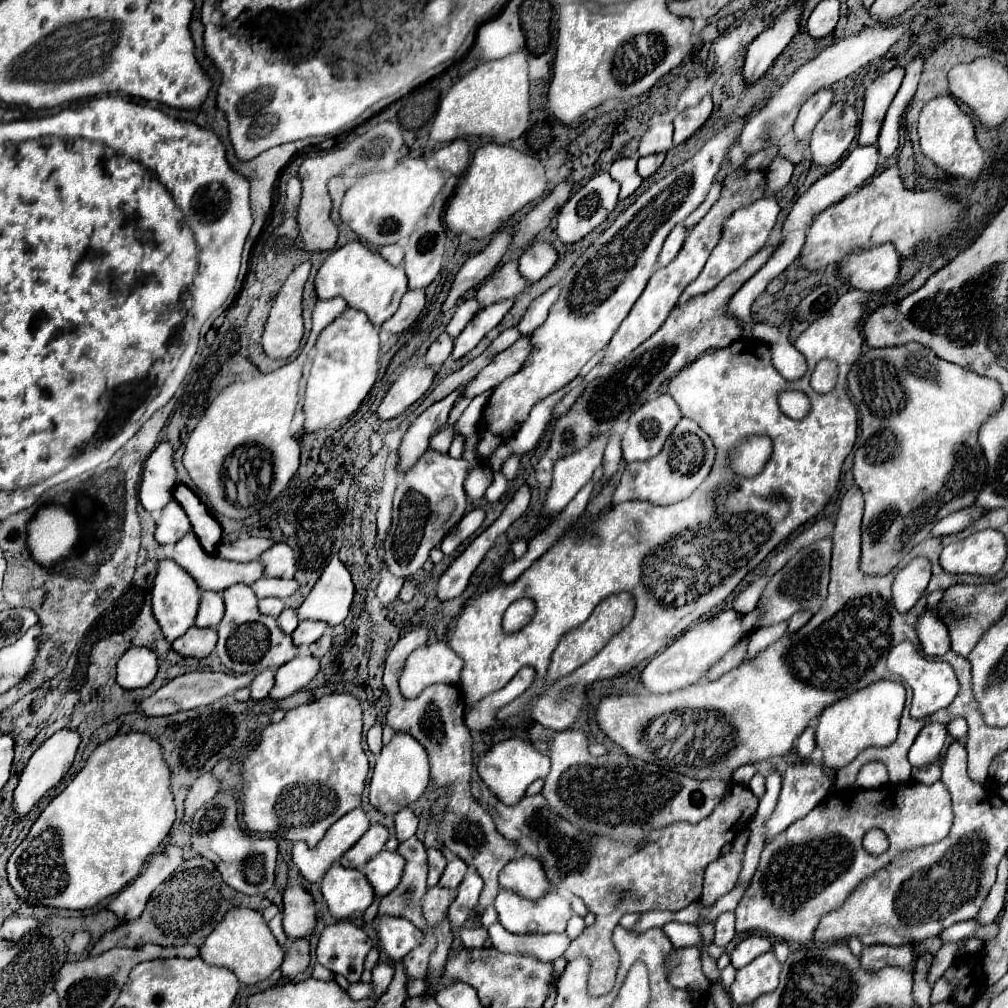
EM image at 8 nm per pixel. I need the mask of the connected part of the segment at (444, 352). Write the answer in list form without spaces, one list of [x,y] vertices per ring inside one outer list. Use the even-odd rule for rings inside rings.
[[[443,332],[443,334],[429,346],[429,350],[427,350],[427,364],[429,364],[429,366],[441,366],[441,364],[449,358],[451,350],[453,350],[453,338],[451,338],[447,332]]]

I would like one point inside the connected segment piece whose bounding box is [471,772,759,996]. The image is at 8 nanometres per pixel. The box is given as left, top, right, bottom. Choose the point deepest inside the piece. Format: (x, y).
(612, 877)

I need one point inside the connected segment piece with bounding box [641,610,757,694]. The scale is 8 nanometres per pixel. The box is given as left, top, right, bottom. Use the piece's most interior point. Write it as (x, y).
(683, 663)

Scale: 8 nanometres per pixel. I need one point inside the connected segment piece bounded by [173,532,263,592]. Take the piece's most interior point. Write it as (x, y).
(210, 572)

